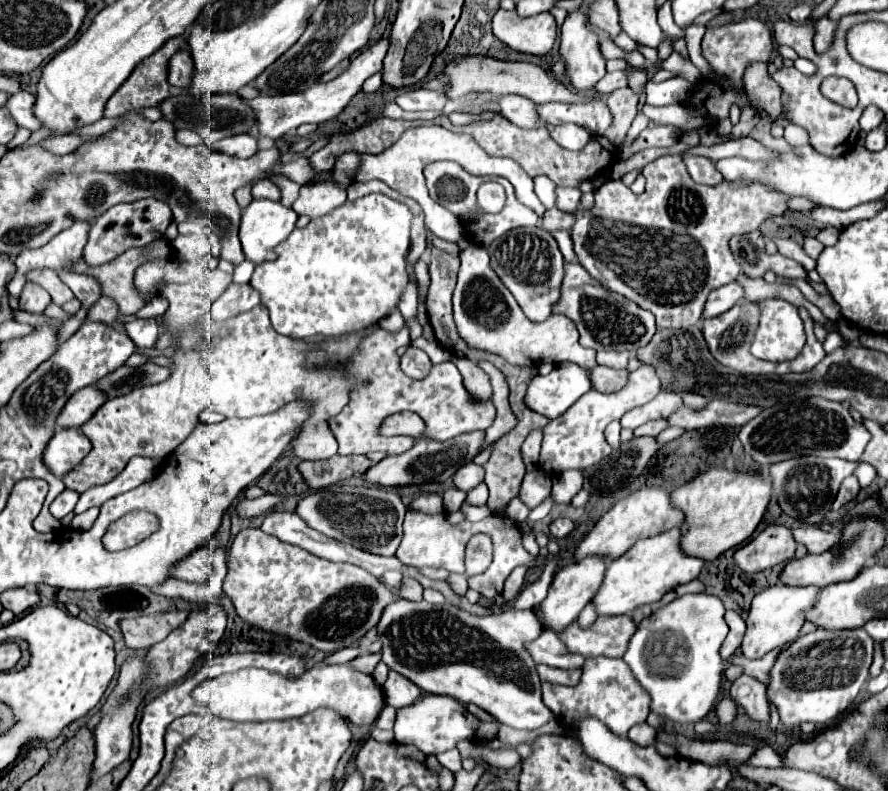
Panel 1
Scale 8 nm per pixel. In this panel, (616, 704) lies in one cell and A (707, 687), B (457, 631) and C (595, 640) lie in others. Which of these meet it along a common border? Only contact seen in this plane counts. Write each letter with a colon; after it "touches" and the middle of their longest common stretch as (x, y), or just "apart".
A: touches (638, 682)
B: touches (544, 703)
C: touches (604, 656)

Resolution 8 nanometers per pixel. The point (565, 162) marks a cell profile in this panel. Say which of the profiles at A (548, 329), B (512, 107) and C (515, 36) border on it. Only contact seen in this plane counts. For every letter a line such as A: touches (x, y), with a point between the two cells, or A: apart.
A: apart
B: touches (517, 124)
C: apart

